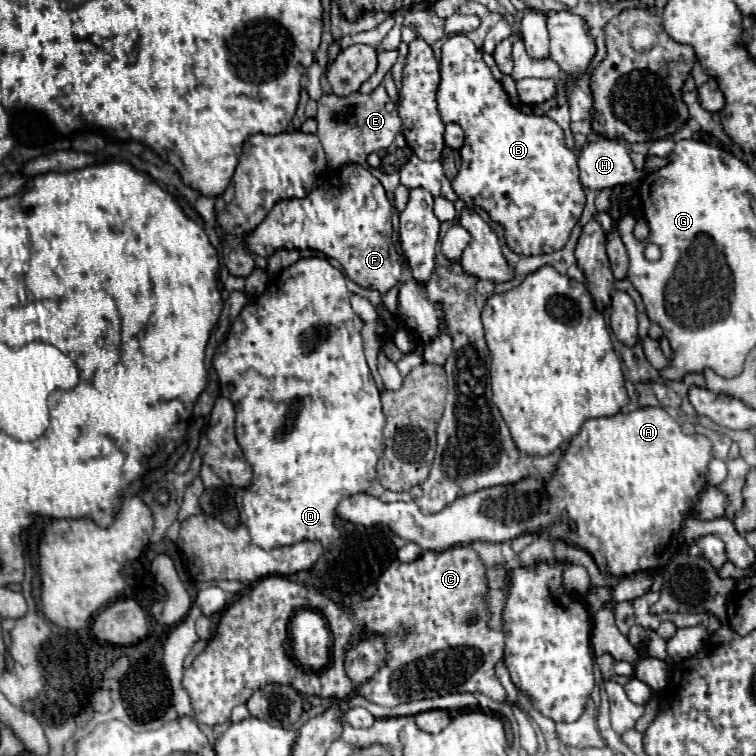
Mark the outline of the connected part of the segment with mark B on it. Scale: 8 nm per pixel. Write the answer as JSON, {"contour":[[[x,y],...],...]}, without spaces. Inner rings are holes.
{"contour":[[[463,34],[449,36],[441,52],[443,82],[437,90],[439,114],[445,124],[455,122],[465,132],[465,144],[461,148],[461,170],[453,180],[453,190],[461,200],[469,196],[473,204],[487,210],[491,220],[505,226],[507,246],[517,254],[549,254],[561,250],[569,240],[573,226],[585,206],[585,192],[579,182],[577,156],[563,142],[563,130],[547,116],[525,116],[519,112],[501,82],[497,82],[487,64],[483,62],[481,50]]]}

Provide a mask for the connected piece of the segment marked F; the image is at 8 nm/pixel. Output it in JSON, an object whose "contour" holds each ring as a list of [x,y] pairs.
{"contour":[[[349,164],[335,174],[333,188],[325,184],[301,200],[279,200],[269,216],[251,234],[245,234],[245,246],[265,258],[277,248],[313,248],[339,260],[353,282],[387,292],[399,282],[403,268],[391,232],[391,204],[381,182],[367,168]]]}

